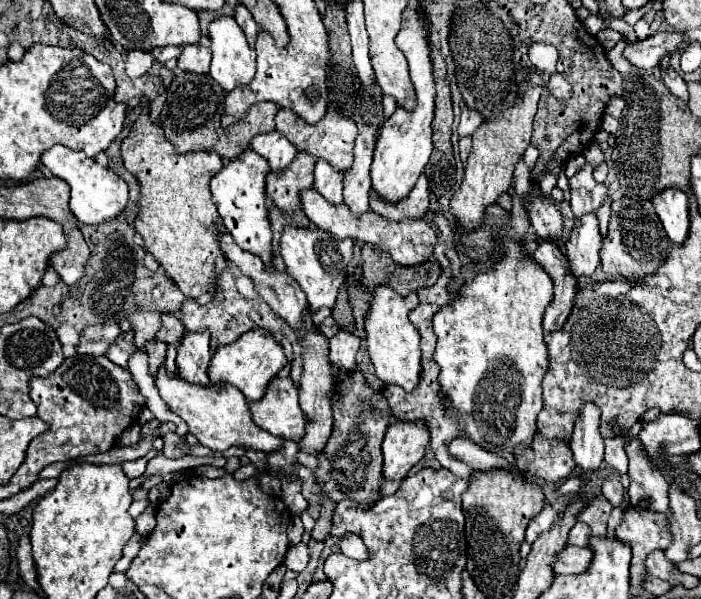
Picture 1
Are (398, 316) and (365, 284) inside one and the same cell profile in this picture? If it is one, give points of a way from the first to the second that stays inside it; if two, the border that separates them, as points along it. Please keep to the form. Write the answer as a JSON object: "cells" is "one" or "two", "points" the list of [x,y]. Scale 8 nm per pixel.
{"cells":"two","points":[[364,342],[365,319],[368,315],[374,292],[378,286],[388,285],[394,289],[396,294],[403,297],[408,296],[410,292],[417,292]]}

